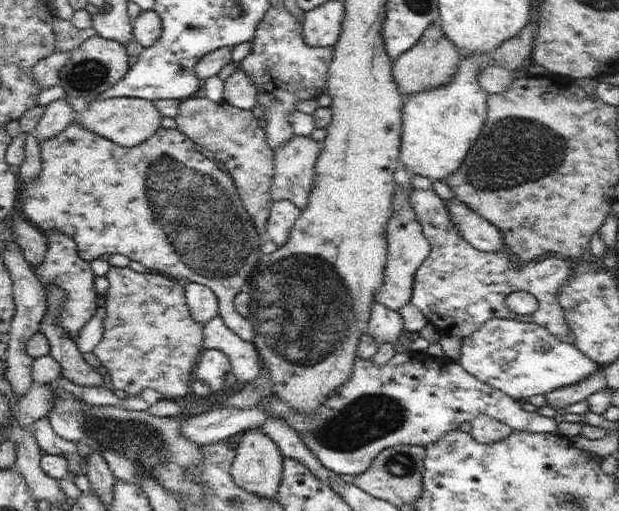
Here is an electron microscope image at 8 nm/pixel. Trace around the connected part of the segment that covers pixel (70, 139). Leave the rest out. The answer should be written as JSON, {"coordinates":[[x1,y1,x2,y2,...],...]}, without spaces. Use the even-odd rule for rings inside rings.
{"coordinates":[[76,120,71,123,61,134,51,140,40,141,40,157,42,167,36,179,29,181,24,187,20,187,18,197,18,209,32,224,35,224,42,232,46,230,60,230,63,234,73,237,78,246,78,253,83,260,91,261,101,258,101,254,124,254,129,260,140,262,148,272,159,272,172,277,183,277,190,282,198,282,209,286,218,298,219,316,224,324,242,340,252,343,255,337,253,322,250,318,243,317,235,310,234,300,240,293,241,286,247,284,250,274,257,266,262,256,261,246,263,244,256,226,251,220,250,214,244,207,238,195,236,184,232,176,217,167,217,161,205,157,202,152,195,149,195,142,179,129,168,129,159,127,151,138,143,141,137,146,121,146,116,142,107,140,86,128,83,128]]}

